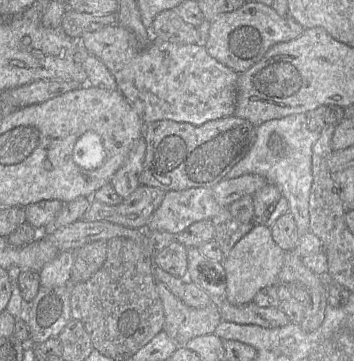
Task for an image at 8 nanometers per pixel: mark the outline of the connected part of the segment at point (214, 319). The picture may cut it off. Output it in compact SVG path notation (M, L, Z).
M156 281L156 291L164 310L163 330L177 345L185 345L192 338L214 334L222 321L217 301L202 308L191 308L175 297L162 283Z

